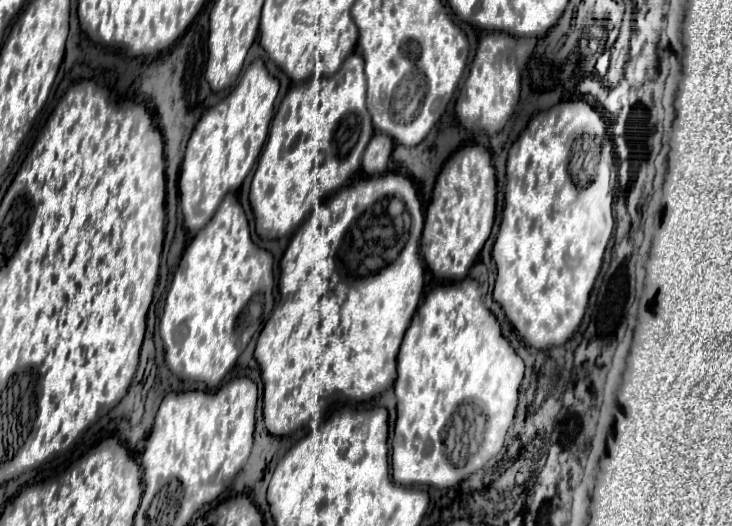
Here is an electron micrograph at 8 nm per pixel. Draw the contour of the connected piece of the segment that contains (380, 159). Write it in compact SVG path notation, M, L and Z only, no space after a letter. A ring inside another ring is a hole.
M376 132L376 134L372 136L372 140L368 142L366 152L364 152L362 170L364 170L368 176L384 174L384 172L386 172L386 166L388 166L388 158L390 158L392 148L394 148L394 140L392 140L388 134Z

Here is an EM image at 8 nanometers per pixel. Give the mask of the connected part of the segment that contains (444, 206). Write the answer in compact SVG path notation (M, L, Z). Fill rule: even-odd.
M466 144L450 154L436 178L432 200L426 208L420 254L428 270L448 282L458 282L476 262L490 236L496 210L496 176L490 150L484 144Z

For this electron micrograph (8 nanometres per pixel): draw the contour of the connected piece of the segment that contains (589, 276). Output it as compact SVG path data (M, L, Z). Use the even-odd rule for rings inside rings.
M564 100L558 102L556 106L552 106L544 116L540 118L532 118L528 122L528 126L524 128L524 132L518 136L518 140L512 144L510 152L508 152L508 178L506 178L506 198L504 198L504 214L502 214L502 224L492 248L492 258L496 262L496 286L494 286L494 300L504 308L508 320L512 322L512 326L516 328L516 332L526 340L526 344L534 346L534 348L550 348L550 346L560 346L562 342L566 342L578 328L586 304L588 304L588 296L590 290L594 286L594 280L600 272L602 266L602 256L604 250L608 246L608 240L612 238L612 230L614 230L614 216L612 216L612 202L614 202L614 186L616 186L616 160L614 160L614 152L612 152L612 144L610 144L610 136L606 132L604 122L600 120L600 116L594 112L594 108L590 104L586 104L584 100ZM568 168L596 168L596 180L592 180L592 184L578 188L572 178L568 176Z

